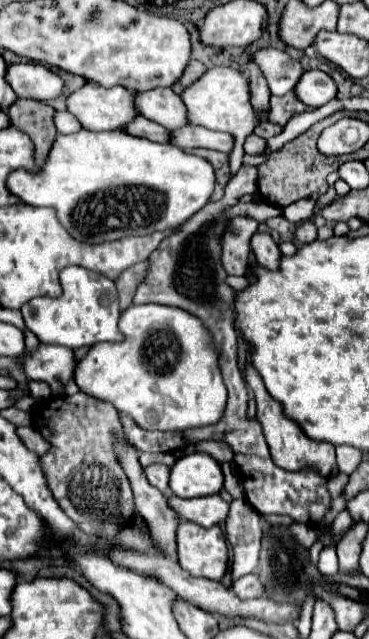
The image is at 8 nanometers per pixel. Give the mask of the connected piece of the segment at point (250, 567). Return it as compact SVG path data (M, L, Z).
M232 500L226 518L226 538L232 546L232 582L244 574L254 572L258 564L262 526L258 512L246 500Z

